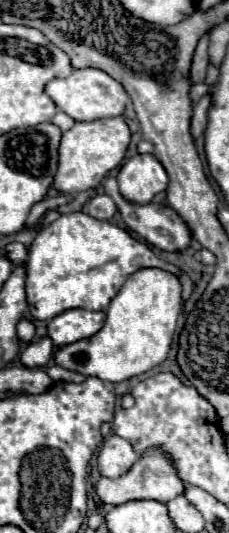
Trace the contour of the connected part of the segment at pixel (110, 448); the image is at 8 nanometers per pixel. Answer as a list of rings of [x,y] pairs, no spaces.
[[[112,433],[104,439],[102,449],[98,453],[98,471],[104,477],[120,477],[136,461],[138,461],[138,455],[132,449],[132,445],[126,439]]]

